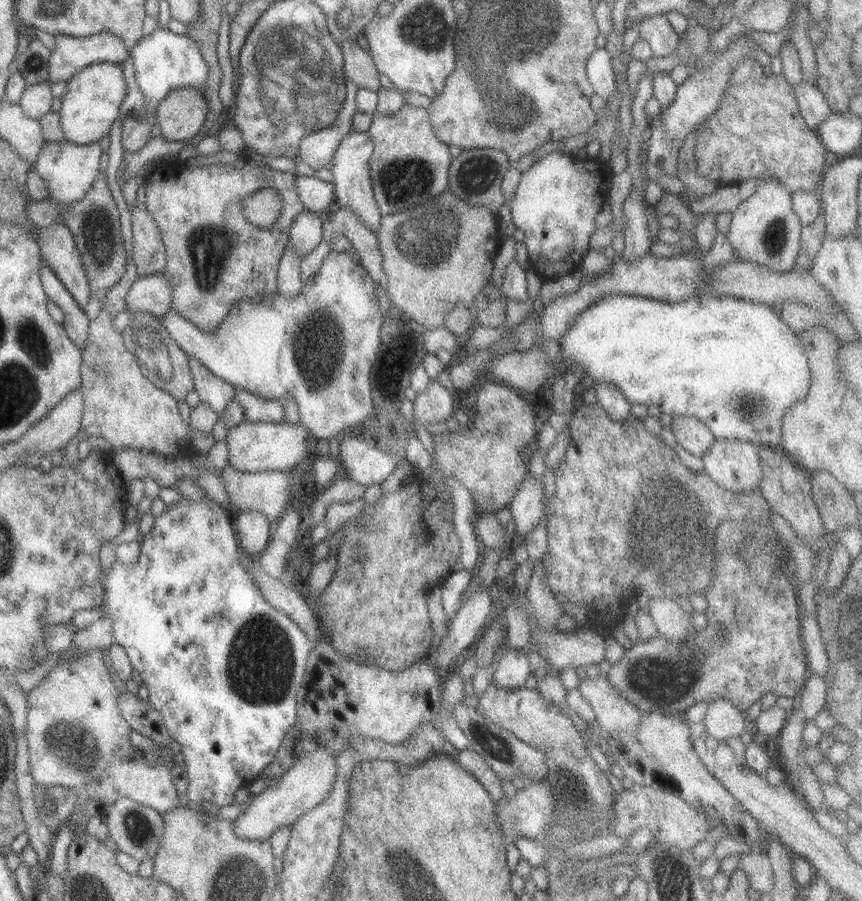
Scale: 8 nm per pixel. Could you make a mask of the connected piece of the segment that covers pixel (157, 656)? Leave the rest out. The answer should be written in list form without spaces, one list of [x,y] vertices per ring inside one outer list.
[[[203,497],[201,500],[187,500],[185,498],[181,499],[178,503],[171,503],[164,508],[164,511],[159,514],[159,516],[154,518],[153,527],[151,530],[140,540],[140,553],[136,558],[135,564],[130,564],[129,566],[122,566],[120,562],[113,561],[112,568],[108,571],[107,574],[102,572],[102,577],[100,581],[102,582],[102,588],[105,593],[105,598],[103,598],[103,608],[100,608],[102,611],[102,616],[107,616],[108,621],[111,622],[111,635],[112,635],[112,644],[120,646],[126,657],[128,658],[131,668],[139,674],[141,677],[142,685],[148,690],[148,697],[146,698],[146,703],[158,712],[158,716],[163,721],[163,724],[166,726],[170,738],[179,744],[181,748],[181,756],[183,757],[183,767],[185,778],[187,779],[188,785],[185,789],[185,794],[187,796],[188,804],[186,806],[187,810],[194,811],[197,814],[206,814],[202,812],[202,804],[207,802],[210,806],[219,808],[220,806],[225,806],[226,804],[232,803],[232,800],[235,798],[235,794],[238,794],[242,791],[245,786],[256,780],[256,776],[260,773],[260,770],[263,770],[267,764],[269,764],[273,759],[276,753],[280,750],[281,741],[287,735],[290,728],[295,722],[295,695],[298,686],[300,685],[300,680],[302,679],[304,673],[304,666],[307,662],[308,654],[312,649],[312,646],[316,643],[313,642],[307,635],[303,634],[287,616],[282,612],[275,610],[272,606],[269,606],[263,597],[260,595],[260,592],[257,590],[257,587],[253,584],[253,581],[250,579],[250,575],[244,570],[238,561],[238,542],[236,539],[236,534],[232,522],[232,514],[230,514],[225,508],[222,508],[218,503],[209,500],[209,497]]]

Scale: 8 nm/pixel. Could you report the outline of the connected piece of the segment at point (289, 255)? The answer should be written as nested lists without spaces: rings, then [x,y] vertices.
[[[287,244],[278,260],[276,270],[276,294],[281,294],[282,298],[291,298],[300,293],[302,284],[299,263],[300,257]]]

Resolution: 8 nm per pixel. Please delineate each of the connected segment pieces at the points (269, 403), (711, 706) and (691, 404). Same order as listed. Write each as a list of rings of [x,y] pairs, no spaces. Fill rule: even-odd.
[[[235,389],[233,402],[243,408],[243,421],[249,423],[269,422],[279,424],[283,422],[283,403],[276,400],[257,398],[245,390]]]
[[[725,699],[709,701],[702,720],[705,732],[715,740],[725,743],[733,736],[739,737],[748,728],[747,716]]]
[[[699,292],[681,302],[668,303],[629,294],[604,296],[597,302],[592,302],[592,305],[588,306],[583,312],[580,312],[568,328],[568,331],[563,333],[563,337],[557,342],[561,364],[566,365],[566,368],[581,368],[583,375],[587,378],[590,377],[593,384],[597,384],[597,382],[613,384],[619,392],[623,393],[625,400],[630,405],[652,405],[666,415],[692,417],[709,429],[714,438],[736,438],[761,448],[777,448],[778,444],[780,444],[781,420],[785,415],[785,411],[793,403],[797,403],[801,398],[804,398],[807,394],[807,387],[809,387],[809,370],[807,370],[803,348],[799,346],[797,333],[793,333],[781,320],[781,317],[773,313],[771,306],[735,297]]]

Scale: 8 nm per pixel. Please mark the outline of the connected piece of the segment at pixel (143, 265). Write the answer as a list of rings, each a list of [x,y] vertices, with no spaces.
[[[134,202],[132,208],[132,238],[128,258],[134,262],[139,277],[162,274],[166,265],[166,254],[157,225],[143,206],[136,207]]]

